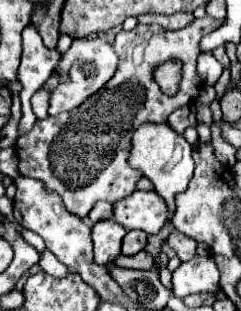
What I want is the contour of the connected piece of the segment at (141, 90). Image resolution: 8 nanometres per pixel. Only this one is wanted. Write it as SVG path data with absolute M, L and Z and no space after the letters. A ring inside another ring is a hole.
M204 17L194 19L192 25L178 31L166 31L158 25L140 25L132 31L120 31L112 45L120 57L120 65L108 85L88 97L88 101L78 107L78 113L66 121L46 117L36 121L34 129L18 139L16 155L20 175L40 179L50 191L56 191L66 209L80 219L84 219L98 201L116 203L128 197L134 191L136 181L142 177L140 171L126 163L130 137L134 133L132 129L138 129L138 125L146 121L166 121L174 109L188 105L198 95L198 41L220 25L222 23ZM170 59L178 59L182 63L182 83L174 97L166 95L154 81L154 69Z

